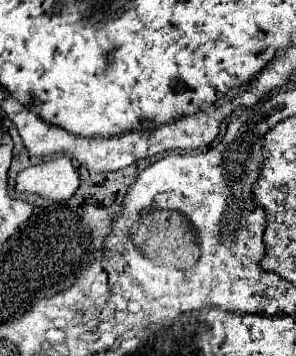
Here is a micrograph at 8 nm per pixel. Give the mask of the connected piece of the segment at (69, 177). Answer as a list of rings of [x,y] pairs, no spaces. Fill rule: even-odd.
[[[60,156],[38,166],[22,170],[16,178],[16,192],[38,194],[42,198],[62,202],[68,200],[80,184],[78,172],[74,170],[68,156]]]

